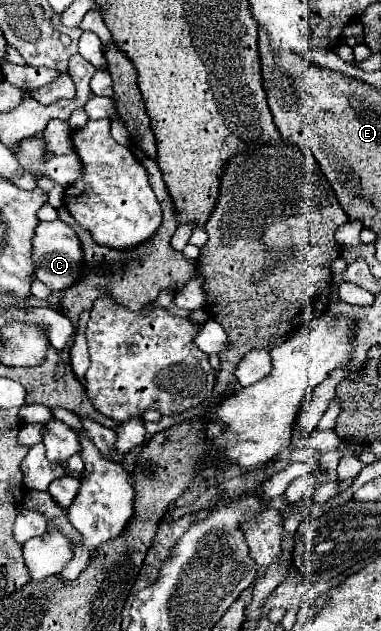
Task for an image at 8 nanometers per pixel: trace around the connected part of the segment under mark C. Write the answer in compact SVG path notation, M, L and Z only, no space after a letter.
M51 221L51 223L39 223L35 237L33 237L33 261L37 265L37 279L49 285L53 291L63 291L75 285L81 279L81 267L83 267L83 247L75 231L63 223L63 221Z

